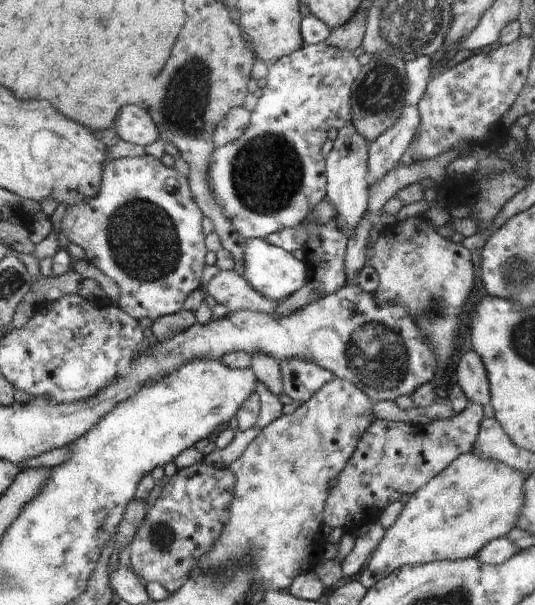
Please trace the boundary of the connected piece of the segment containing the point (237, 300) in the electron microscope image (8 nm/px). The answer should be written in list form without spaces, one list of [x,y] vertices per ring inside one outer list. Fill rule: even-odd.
[[[236,270],[219,271],[209,282],[206,295],[226,306],[230,313],[248,309],[261,313],[276,312],[280,302],[260,294]]]

